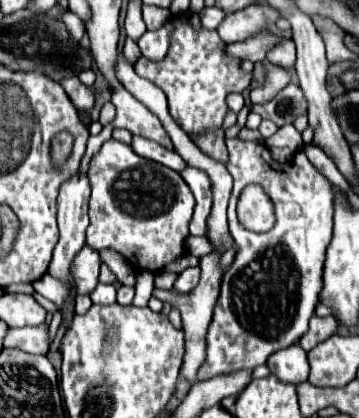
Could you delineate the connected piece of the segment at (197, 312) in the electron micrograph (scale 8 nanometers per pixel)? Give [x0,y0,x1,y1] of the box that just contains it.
[152,252,224,384]

